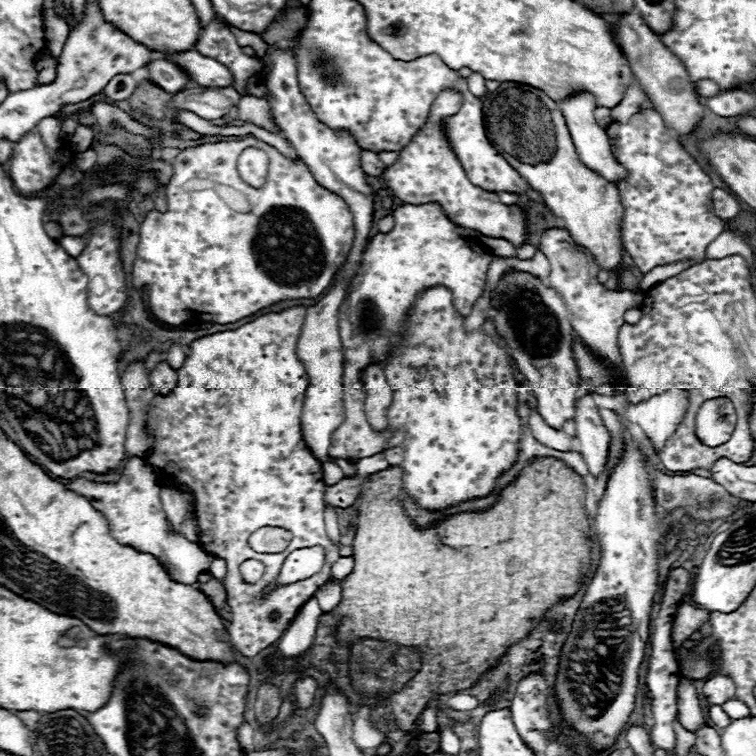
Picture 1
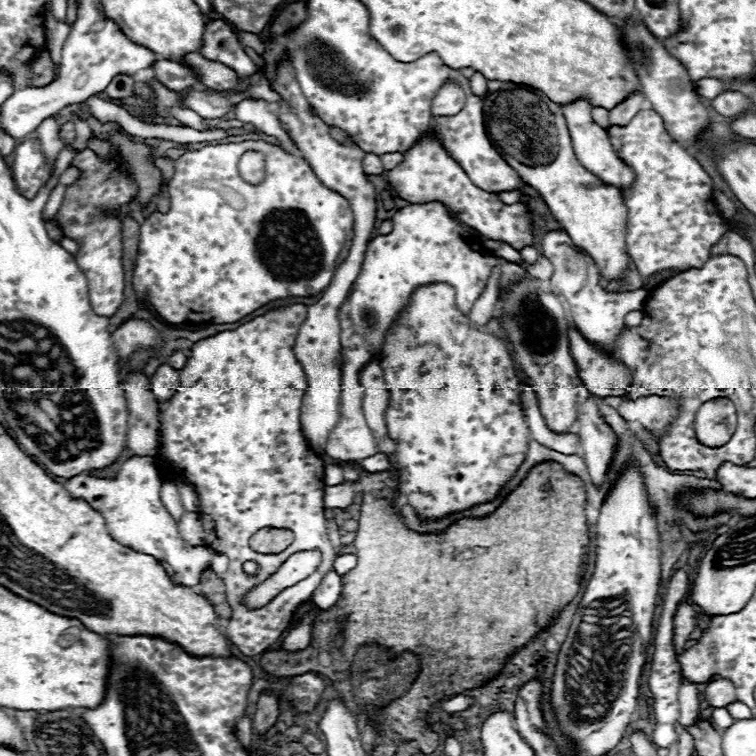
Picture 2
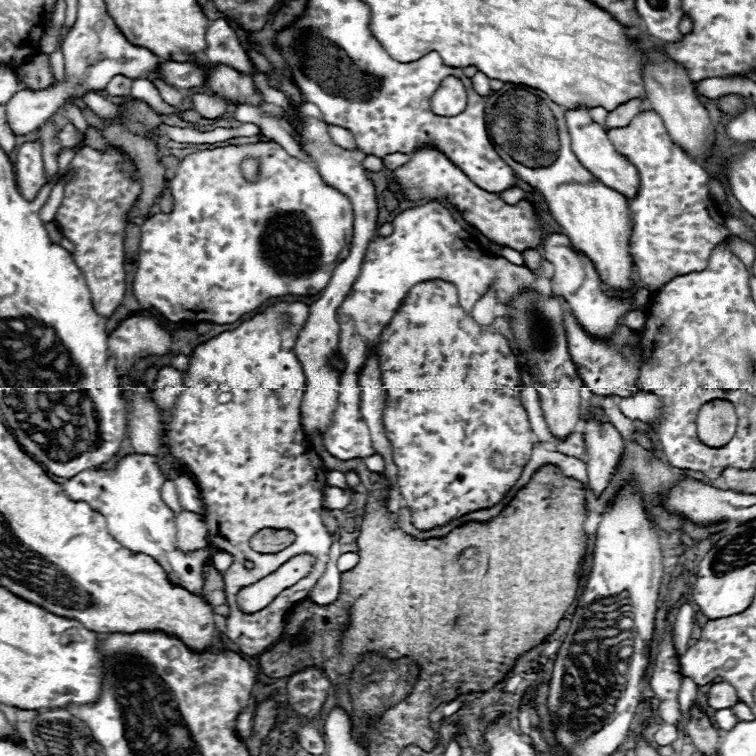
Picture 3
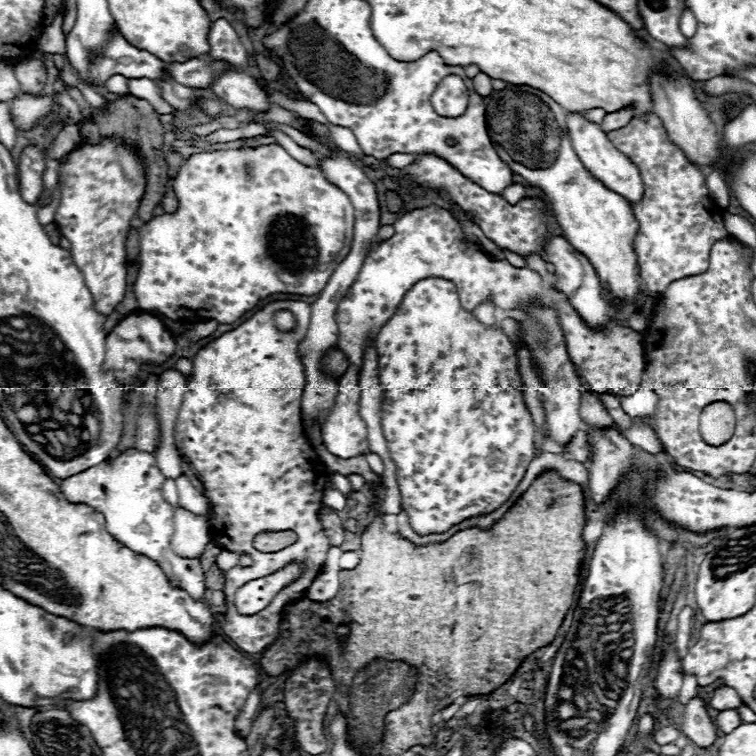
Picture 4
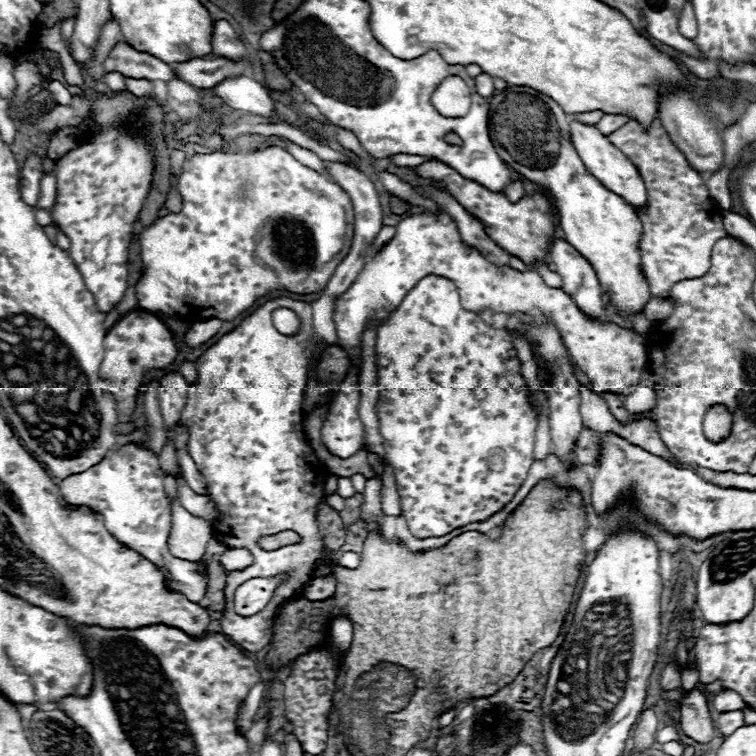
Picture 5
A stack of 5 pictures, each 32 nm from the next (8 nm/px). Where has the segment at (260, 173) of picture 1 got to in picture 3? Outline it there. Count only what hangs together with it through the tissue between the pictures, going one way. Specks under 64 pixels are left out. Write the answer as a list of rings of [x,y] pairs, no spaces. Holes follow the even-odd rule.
[[[244,158],[244,162],[242,162],[242,174],[244,174],[246,180],[256,182],[258,180],[258,168],[260,168],[260,162],[256,158]]]

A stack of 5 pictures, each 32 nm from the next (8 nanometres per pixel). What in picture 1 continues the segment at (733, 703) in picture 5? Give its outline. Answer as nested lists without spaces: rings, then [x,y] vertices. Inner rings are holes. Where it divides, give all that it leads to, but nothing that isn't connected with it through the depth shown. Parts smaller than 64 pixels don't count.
[[[714,674],[704,682],[702,694],[710,704],[722,704],[734,696],[734,680],[724,674]]]

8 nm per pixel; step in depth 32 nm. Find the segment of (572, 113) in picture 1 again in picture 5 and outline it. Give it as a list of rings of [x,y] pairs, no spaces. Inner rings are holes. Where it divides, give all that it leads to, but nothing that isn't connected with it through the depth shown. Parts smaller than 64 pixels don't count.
[[[572,120],[570,122],[570,140],[572,140],[572,146],[576,150],[576,154],[580,156],[580,160],[584,162],[586,170],[596,178],[600,180],[608,190],[620,194],[630,206],[642,206],[646,202],[646,188],[644,188],[644,182],[640,178],[640,172],[638,168],[620,152],[616,150],[608,138],[596,128],[596,124],[582,124],[578,120]]]

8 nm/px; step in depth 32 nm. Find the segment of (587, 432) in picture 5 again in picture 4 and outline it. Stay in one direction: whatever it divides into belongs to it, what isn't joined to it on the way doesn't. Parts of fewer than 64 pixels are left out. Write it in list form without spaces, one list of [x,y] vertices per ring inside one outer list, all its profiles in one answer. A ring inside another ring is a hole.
[[[578,432],[566,446],[566,454],[574,460],[580,460],[580,462],[586,462],[588,458],[588,436],[586,432]]]

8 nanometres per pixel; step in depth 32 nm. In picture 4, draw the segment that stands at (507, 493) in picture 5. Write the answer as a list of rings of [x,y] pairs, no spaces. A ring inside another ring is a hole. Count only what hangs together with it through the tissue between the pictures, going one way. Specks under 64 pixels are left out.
[[[426,278],[426,280],[420,280],[418,284],[414,284],[412,290],[408,290],[408,294],[404,296],[396,314],[382,326],[382,330],[376,338],[376,352],[378,352],[380,386],[384,390],[382,416],[380,416],[382,430],[384,430],[384,438],[388,440],[390,458],[398,468],[398,488],[402,494],[402,508],[410,516],[410,526],[418,534],[444,532],[450,526],[454,526],[470,516],[476,516],[482,512],[492,512],[502,502],[506,502],[510,498],[510,494],[514,492],[516,484],[522,480],[526,466],[534,456],[534,424],[532,424],[530,412],[522,400],[524,388],[522,388],[522,380],[518,374],[518,358],[516,358],[516,350],[514,350],[512,342],[508,340],[508,336],[502,334],[500,330],[482,326],[472,316],[472,312],[466,312],[460,306],[458,292],[452,282],[442,280],[442,278]]]

